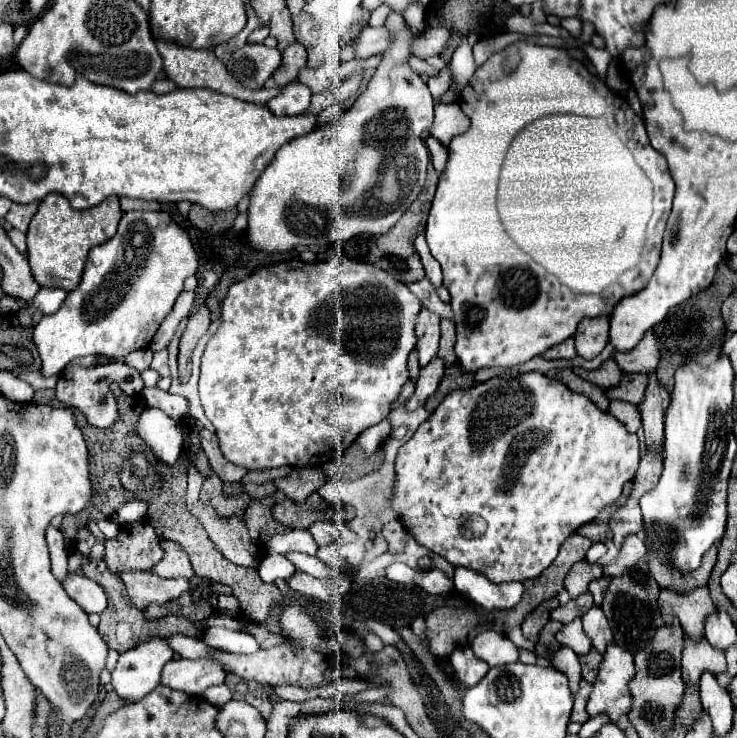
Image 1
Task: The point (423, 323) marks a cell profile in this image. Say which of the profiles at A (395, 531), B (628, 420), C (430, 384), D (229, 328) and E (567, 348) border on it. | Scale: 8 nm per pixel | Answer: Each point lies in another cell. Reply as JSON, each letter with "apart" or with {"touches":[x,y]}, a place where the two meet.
{"A":"apart","B":"apart","C":{"touches":[429,360]},"D":{"touches":[415,328]},"E":"apart"}

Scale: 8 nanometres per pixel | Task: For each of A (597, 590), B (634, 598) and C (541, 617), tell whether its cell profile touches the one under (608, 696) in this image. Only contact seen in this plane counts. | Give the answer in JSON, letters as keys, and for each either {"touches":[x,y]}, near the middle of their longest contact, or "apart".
{"A":"apart","B":{"touches":[623,646]},"C":"apart"}

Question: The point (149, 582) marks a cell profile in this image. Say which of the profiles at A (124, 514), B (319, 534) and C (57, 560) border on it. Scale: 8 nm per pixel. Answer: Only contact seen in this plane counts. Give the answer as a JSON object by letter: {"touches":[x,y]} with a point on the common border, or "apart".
{"A":"apart","B":"apart","C":"apart"}

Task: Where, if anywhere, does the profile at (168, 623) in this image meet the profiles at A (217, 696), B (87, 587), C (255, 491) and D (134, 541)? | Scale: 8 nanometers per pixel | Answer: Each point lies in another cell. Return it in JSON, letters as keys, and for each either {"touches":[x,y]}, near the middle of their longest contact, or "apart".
{"A":"apart","B":{"touches":[100,588]},"C":"apart","D":{"touches":[108,568]}}

